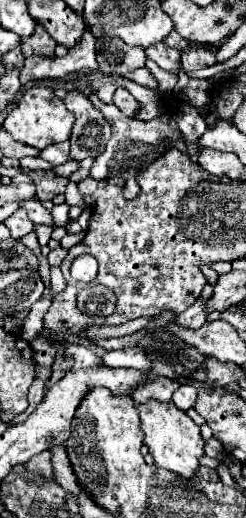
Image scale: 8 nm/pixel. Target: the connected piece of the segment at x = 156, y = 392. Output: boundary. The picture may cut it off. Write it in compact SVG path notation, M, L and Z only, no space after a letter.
M155 375L155 383L151 383L151 387L143 387L143 391L139 391L139 395L135 395L133 401L135 403L145 401L145 399L169 401L177 389L179 389L179 383L175 383L173 379L163 379L159 375Z

